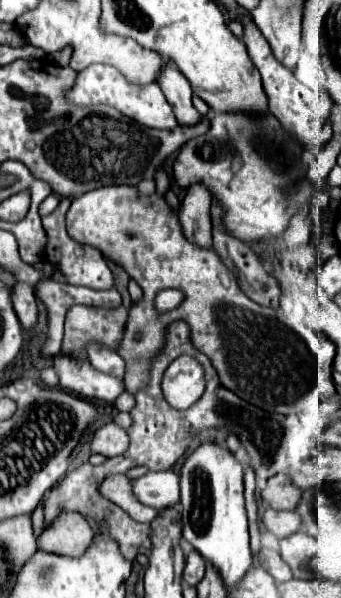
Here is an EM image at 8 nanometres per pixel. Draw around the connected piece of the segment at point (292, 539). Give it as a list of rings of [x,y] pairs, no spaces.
[[[302,530],[280,540],[280,556],[290,566],[294,578],[312,580],[316,578],[312,558],[316,556],[316,538]]]

